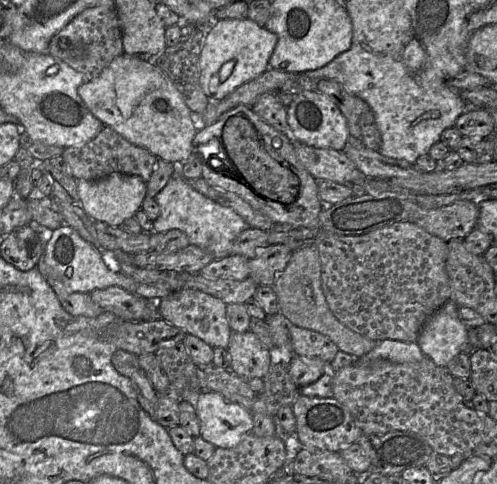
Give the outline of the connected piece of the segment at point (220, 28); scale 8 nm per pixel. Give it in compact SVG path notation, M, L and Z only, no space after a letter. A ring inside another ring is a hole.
M214 18L214 26L205 33L199 58L199 80L204 94L210 100L220 100L237 87L258 78L269 69L269 59L277 40L275 33L249 18L222 20ZM228 61L234 62L234 68L231 75L222 80L220 69Z

